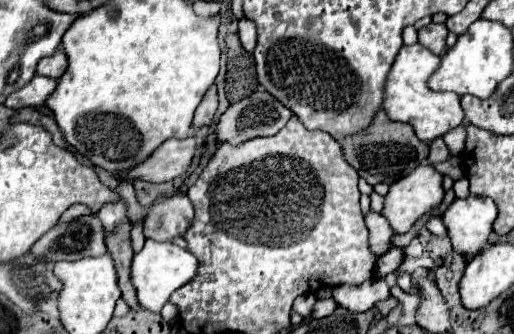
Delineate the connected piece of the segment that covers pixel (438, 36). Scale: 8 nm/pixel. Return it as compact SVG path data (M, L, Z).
M428 24L422 30L418 30L418 42L424 44L434 54L442 54L446 50L446 36L448 30L444 24Z

